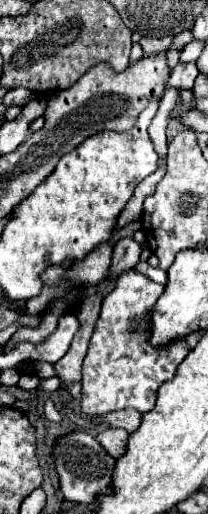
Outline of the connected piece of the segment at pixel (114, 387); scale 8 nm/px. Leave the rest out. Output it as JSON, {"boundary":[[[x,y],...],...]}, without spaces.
{"boundary":[[[127,271],[119,277],[117,287],[103,299],[101,315],[95,325],[95,333],[89,341],[89,351],[83,361],[83,415],[101,415],[119,409],[135,409],[147,413],[155,405],[155,393],[159,385],[171,381],[177,365],[191,351],[187,337],[171,341],[163,347],[151,345],[151,309],[159,295],[163,295],[163,285]]]}

